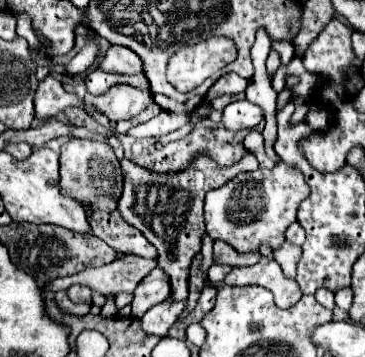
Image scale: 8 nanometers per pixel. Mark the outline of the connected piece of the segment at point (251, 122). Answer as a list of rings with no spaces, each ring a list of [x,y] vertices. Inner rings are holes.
[[[248,99],[230,103],[222,113],[222,123],[232,131],[256,129],[262,119],[264,119],[264,111],[258,105],[250,103]]]

